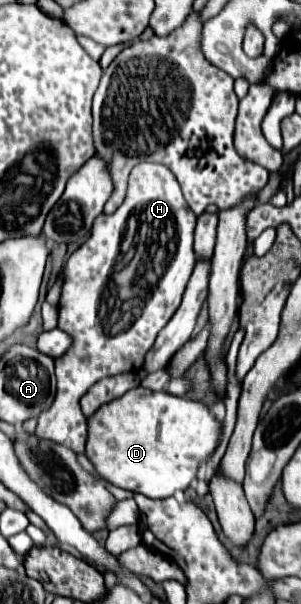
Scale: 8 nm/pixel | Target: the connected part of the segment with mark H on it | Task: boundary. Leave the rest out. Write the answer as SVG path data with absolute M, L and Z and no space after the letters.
M140 162L134 166L128 180L128 194L124 204L114 214L100 214L94 220L90 238L68 258L64 264L62 296L60 296L60 318L58 328L74 338L74 344L66 356L56 362L58 392L54 404L40 414L34 436L50 440L60 446L70 446L74 454L84 454L88 438L88 418L80 410L80 398L102 378L116 376L118 372L132 372L142 366L146 352L152 348L154 338L170 316L178 310L186 284L194 270L194 226L196 216L190 212L182 198L180 184L174 174L156 162Z

